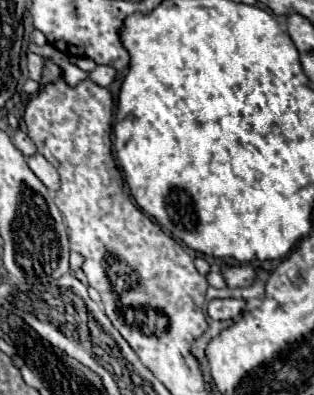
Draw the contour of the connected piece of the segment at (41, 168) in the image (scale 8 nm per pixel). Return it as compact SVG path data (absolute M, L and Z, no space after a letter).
M31 155L31 157L27 157L27 165L45 183L45 187L49 191L55 191L55 187L59 187L59 175L57 175L55 167L43 155Z

